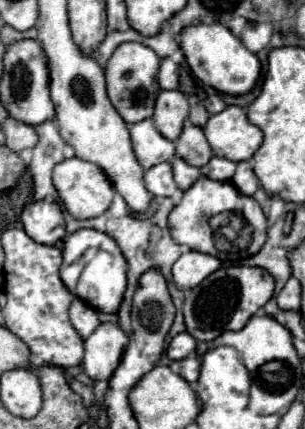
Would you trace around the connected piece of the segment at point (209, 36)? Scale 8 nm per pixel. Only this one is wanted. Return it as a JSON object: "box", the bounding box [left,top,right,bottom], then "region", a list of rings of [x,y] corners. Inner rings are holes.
{"box":[176,24,260,94],"region":[[[196,24],[196,26],[186,26],[176,34],[176,42],[182,48],[186,62],[194,76],[202,80],[204,84],[216,88],[218,92],[224,94],[246,94],[254,88],[258,76],[260,76],[260,62],[256,54],[246,50],[242,40],[234,36],[226,26],[222,24]]]}

